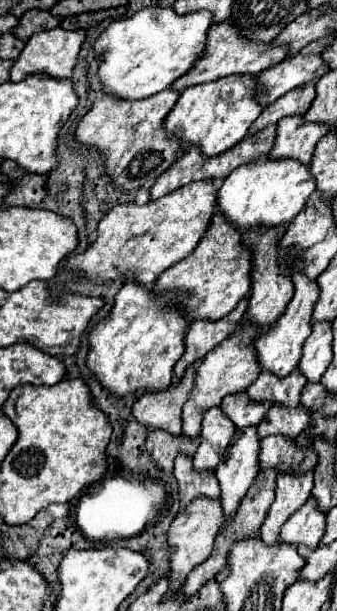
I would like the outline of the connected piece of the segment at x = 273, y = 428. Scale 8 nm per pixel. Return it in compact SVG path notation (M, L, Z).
M299 405L297 411L285 411L285 407L271 407L265 419L257 425L259 439L269 435L283 435L287 439L295 439L309 427L309 411L303 411Z

